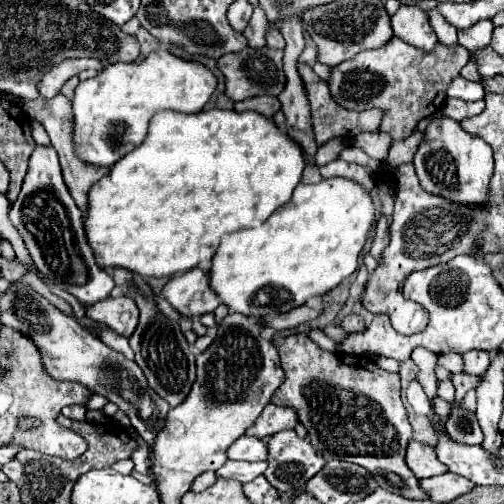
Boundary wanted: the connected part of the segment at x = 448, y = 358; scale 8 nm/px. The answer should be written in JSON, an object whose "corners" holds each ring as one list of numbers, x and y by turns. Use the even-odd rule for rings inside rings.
{"corners":[[450,353,447,355,439,355,437,365,444,367,454,374,463,371,463,360,460,354]]}

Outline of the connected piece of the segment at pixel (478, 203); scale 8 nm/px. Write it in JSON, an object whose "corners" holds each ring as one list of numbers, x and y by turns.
{"corners":[[432,120,426,130,426,140,414,156,414,166,420,178,420,186,426,192,468,208,484,208,488,204,488,184,494,172,490,146,482,138,464,132,456,120]]}

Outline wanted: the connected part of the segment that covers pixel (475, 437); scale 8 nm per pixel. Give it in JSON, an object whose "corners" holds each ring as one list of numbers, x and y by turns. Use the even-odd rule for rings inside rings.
{"corners":[[462,404,452,406,452,414,444,422,444,426,454,442,482,444,482,440,484,440,484,434,482,434,482,428,480,428,476,416,472,412,464,410]]}

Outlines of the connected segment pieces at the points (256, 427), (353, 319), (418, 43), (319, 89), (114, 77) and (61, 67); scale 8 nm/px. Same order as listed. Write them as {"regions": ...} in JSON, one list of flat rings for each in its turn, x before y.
{"regions":[[[268,404,260,412,260,416,256,418,256,422,246,430,246,436,256,436,260,440,266,440,274,432,292,430,296,424,298,424,298,418,296,418,296,412,292,408]],[[356,314,344,316,344,320,342,320,342,324,340,324,340,326,342,326,342,328,344,328,344,332,348,332,348,334,352,334,352,332,362,332,362,330,366,328,364,320,362,320,360,316,356,316]],[[402,4,392,16,392,30,394,36,412,44,414,48,420,48,424,52,434,52,436,48,438,40,434,40,434,32,426,20,426,12,418,6]],[[298,64,298,74,300,74,302,82,304,82,306,98,310,102,312,120,314,120,314,126,316,126,316,142,318,144,324,144,330,138,340,138,340,136,346,136,346,134,348,134,348,138,354,138,360,132,376,132,380,128,382,114,384,114,380,108,370,108,370,110,364,110,364,112,352,112,352,110,346,110,346,108,338,108,330,100,328,84,324,80,320,80,308,64]],[[156,50,140,64,110,64,96,78,74,88,74,152,94,166,112,166,146,138,150,118,160,110,194,114,204,108,216,88,216,76,198,62]],[[70,58,70,60,62,60,58,64,54,64,38,82,38,92,42,98,52,98,60,92,62,84,70,78,80,74,86,68,94,68,94,70,102,70,102,64,98,60,90,60,90,58]]]}

